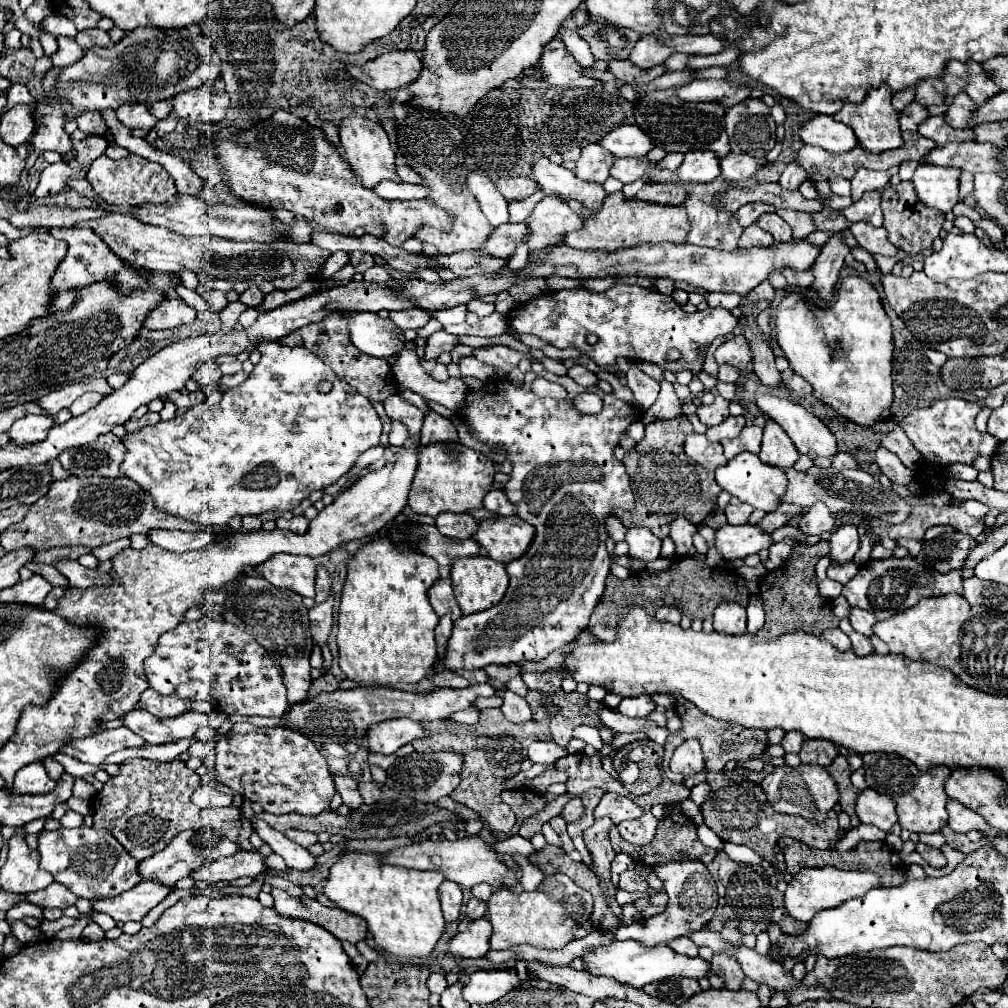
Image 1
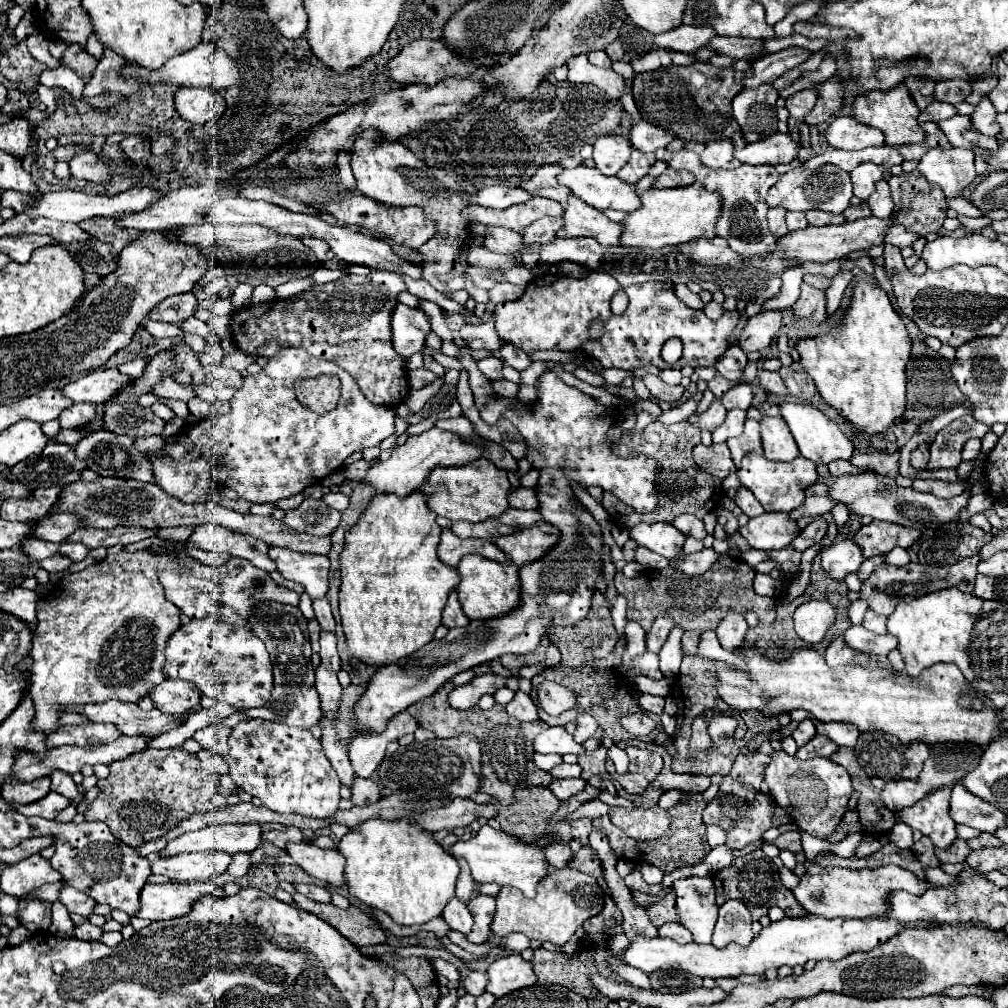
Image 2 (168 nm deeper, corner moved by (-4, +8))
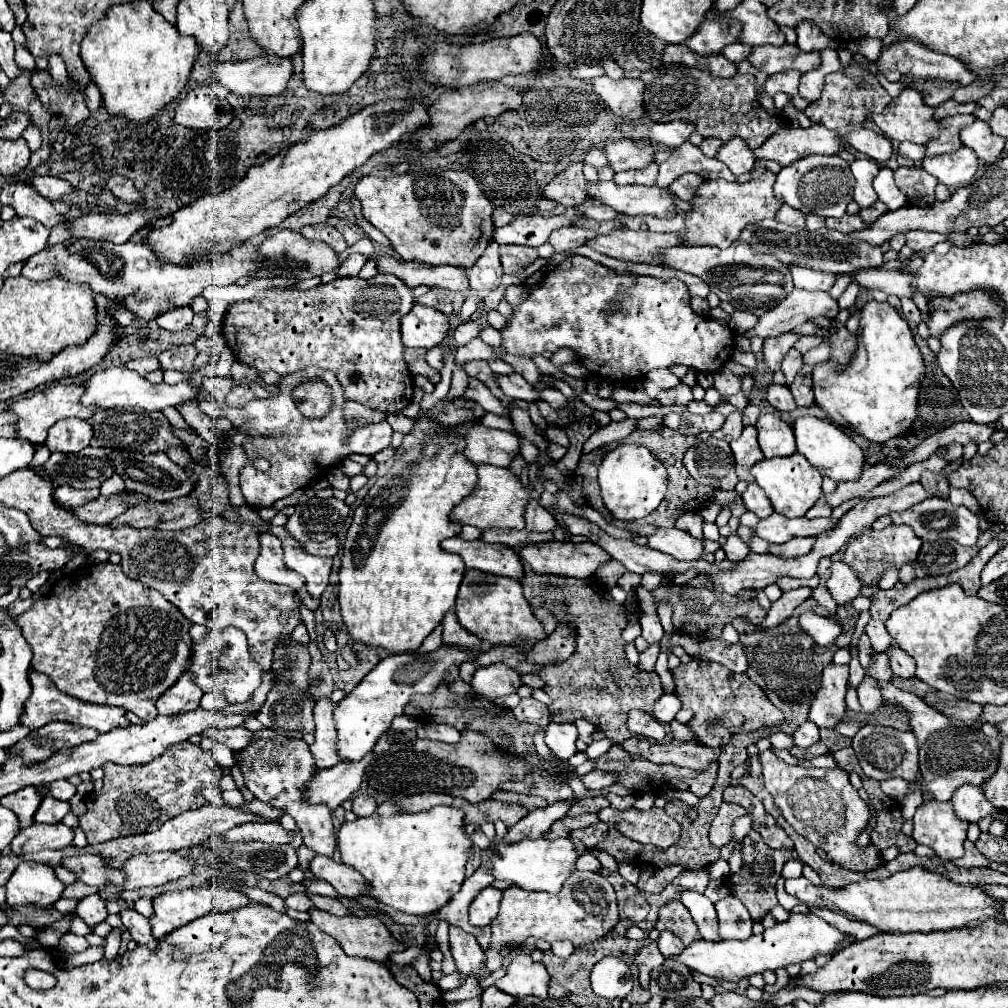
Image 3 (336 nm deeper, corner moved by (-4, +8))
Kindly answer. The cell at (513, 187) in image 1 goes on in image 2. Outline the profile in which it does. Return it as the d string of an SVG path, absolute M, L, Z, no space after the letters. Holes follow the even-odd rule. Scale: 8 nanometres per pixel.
M541 165L541 167L537 167L535 175L529 179L523 179L519 183L519 187L525 189L529 195L539 195L539 197L547 197L547 199L565 203L571 191L557 183L555 177L559 171L561 171L559 165Z

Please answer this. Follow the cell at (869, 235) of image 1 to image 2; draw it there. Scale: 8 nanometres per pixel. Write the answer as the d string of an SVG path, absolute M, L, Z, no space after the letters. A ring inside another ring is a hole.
M895 223L895 225L891 225L891 229L887 229L885 243L891 243L891 245L903 249L903 247L909 247L915 239L917 239L915 233L911 233L911 231L907 231L903 225Z

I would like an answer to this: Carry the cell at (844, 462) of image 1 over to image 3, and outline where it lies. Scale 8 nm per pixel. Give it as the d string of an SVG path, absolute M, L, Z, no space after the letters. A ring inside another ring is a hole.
M961 421L961 423L955 423L931 437L927 437L915 451L911 451L907 457L903 459L893 459L891 463L897 467L901 465L901 469L905 465L911 465L911 463L917 463L917 461L923 461L927 459L935 449L947 445L947 443L961 443L961 445L967 445L971 441L975 443L983 443L983 441L989 441L991 435L997 431L997 423L987 423L987 425L977 425L973 421Z

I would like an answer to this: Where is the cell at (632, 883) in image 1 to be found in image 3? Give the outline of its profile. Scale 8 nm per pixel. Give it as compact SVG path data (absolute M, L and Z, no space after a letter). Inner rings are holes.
M681 865L665 867L665 869L661 869L661 871L655 871L649 881L645 881L645 883L639 881L637 887L639 887L639 891L643 891L643 893L661 893L681 871L683 871Z

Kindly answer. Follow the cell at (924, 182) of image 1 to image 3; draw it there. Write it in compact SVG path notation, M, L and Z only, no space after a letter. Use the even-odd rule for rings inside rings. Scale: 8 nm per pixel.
M961 147L955 153L923 159L923 169L927 173L935 175L947 187L969 185L977 171L977 165L979 165L979 159L967 147Z

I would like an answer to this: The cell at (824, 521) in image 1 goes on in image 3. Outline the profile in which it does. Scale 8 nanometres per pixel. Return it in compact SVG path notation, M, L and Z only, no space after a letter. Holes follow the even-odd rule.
M795 537L795 539L791 539L783 545L769 545L769 553L777 555L777 557L783 557L783 559L799 557L799 555L811 551L813 541L815 541L815 537Z

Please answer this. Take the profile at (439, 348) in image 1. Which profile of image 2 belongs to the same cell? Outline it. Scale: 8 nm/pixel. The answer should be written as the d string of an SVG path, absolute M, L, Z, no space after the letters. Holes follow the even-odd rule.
M495 315L485 325L465 325L461 329L461 339L471 347L471 349L499 349L501 339L495 333Z

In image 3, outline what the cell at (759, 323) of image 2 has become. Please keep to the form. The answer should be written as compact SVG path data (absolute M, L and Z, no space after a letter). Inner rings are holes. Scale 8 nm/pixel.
M793 289L785 301L781 301L775 309L759 317L757 327L751 329L751 335L757 335L761 339L777 337L813 317L823 315L835 319L837 313L839 313L839 305L829 293Z

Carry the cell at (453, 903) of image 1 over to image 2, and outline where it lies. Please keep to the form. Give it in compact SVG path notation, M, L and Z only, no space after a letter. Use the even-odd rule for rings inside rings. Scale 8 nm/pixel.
M453 897L447 903L447 907L443 911L443 919L449 923L451 929L461 931L463 935L467 935L471 931L471 927L473 927L473 917L471 917L471 913L467 909L467 903L457 899L457 897Z

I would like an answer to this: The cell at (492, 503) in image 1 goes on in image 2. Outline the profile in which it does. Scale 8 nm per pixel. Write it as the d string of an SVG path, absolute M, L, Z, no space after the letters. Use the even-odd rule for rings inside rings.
M525 487L511 489L507 499L509 499L509 507L515 509L537 509L537 497L533 489L525 489Z

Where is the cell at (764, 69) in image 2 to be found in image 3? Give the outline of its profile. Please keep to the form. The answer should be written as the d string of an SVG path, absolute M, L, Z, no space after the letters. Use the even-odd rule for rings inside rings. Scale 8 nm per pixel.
M801 21L795 27L797 32L797 46L801 49L808 49L813 51L814 49L825 49L825 47L833 47L833 49L839 49L839 43L831 37L823 35L819 31L819 27L811 21Z

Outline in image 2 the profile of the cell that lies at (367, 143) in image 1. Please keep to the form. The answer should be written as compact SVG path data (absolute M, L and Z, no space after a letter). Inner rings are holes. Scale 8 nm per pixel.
M367 129L363 131L355 145L353 145L353 153L351 153L351 167L357 179L357 191L373 197L375 201L387 203L387 205L419 205L425 209L425 213L429 217L433 217L439 225L439 233L429 239L421 249L421 257L423 257L423 277L431 283L431 286L442 293L446 293L446 284L438 280L439 275L445 275L453 269L453 261L459 247L459 239L467 239L469 229L467 223L461 219L461 209L469 205L469 201L461 199L459 191L467 193L475 193L477 189L465 181L465 185L459 185L457 179L463 175L457 173L447 173L443 169L437 167L429 167L423 161L419 161L405 145L401 145L399 141L387 141L383 139L375 129Z

